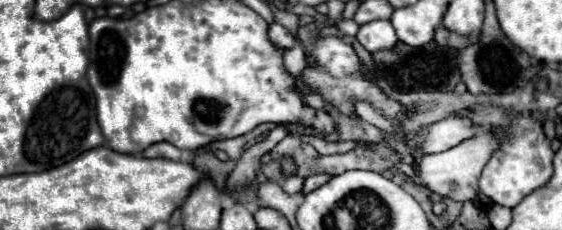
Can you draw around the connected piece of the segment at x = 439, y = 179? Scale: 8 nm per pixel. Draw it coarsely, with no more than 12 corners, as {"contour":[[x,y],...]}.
{"contour":[[492,131],[424,155],[414,183],[472,201],[500,147]]}

